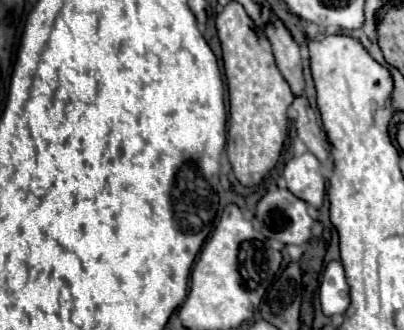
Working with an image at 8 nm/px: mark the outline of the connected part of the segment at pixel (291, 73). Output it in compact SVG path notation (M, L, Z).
M273 16L273 34L277 34L277 38L273 38L271 48L273 48L273 56L279 64L283 78L289 82L291 90L303 90L305 80L303 80L301 66L299 66L299 60L301 60L299 46L289 34L289 30L283 26L283 22L277 20L275 16Z

